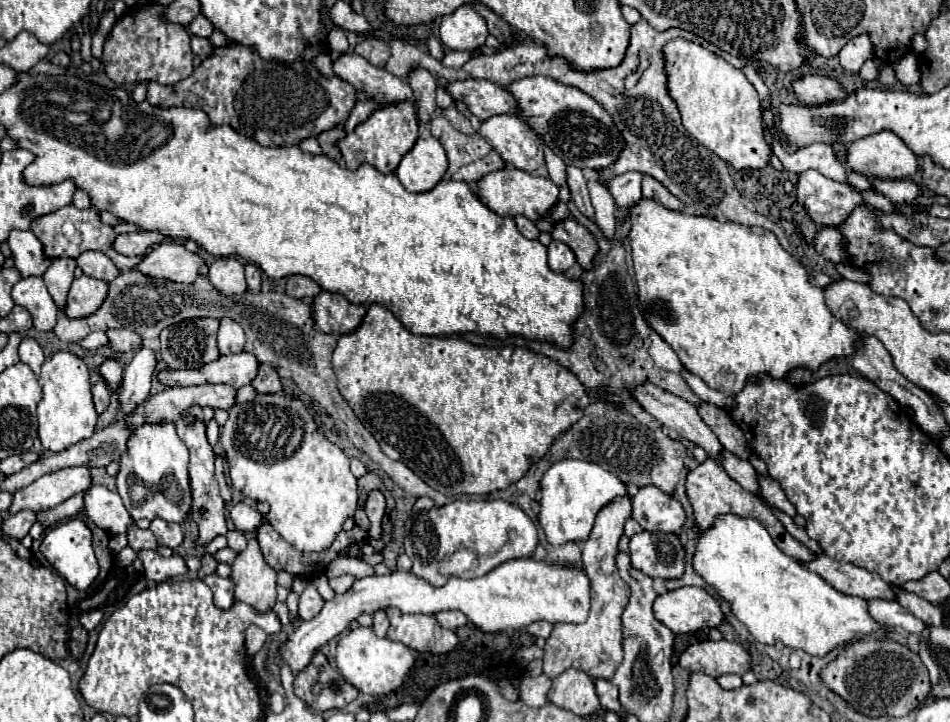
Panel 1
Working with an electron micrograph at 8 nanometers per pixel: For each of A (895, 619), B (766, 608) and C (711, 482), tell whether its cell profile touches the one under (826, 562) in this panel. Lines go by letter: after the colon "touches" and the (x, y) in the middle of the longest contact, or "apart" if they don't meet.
A: touches (880, 597)
B: touches (829, 583)
C: touches (807, 560)

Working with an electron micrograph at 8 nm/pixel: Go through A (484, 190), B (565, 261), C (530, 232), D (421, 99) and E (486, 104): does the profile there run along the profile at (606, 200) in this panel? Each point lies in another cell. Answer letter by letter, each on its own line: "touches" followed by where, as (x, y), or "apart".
A: apart
B: apart
C: apart
D: apart
E: apart

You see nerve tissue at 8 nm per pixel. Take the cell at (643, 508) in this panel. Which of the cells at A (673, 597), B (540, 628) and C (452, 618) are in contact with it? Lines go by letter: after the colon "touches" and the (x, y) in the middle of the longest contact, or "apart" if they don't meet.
A: apart
B: apart
C: apart

